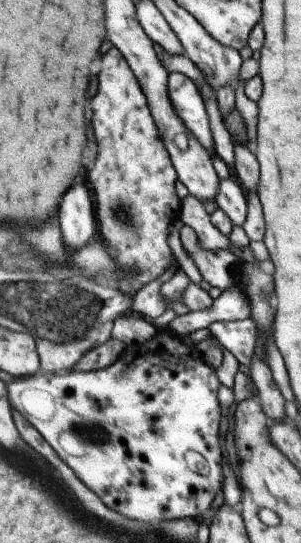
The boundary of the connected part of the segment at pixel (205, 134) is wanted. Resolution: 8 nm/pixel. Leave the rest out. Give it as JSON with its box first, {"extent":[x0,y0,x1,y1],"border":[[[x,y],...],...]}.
{"extent":[169,73,216,156],"border":[[[182,73],[169,74],[170,99],[178,117],[182,119],[186,129],[204,145],[204,149],[216,156],[216,143],[210,129],[210,117],[206,111],[204,97],[196,83]]]}

